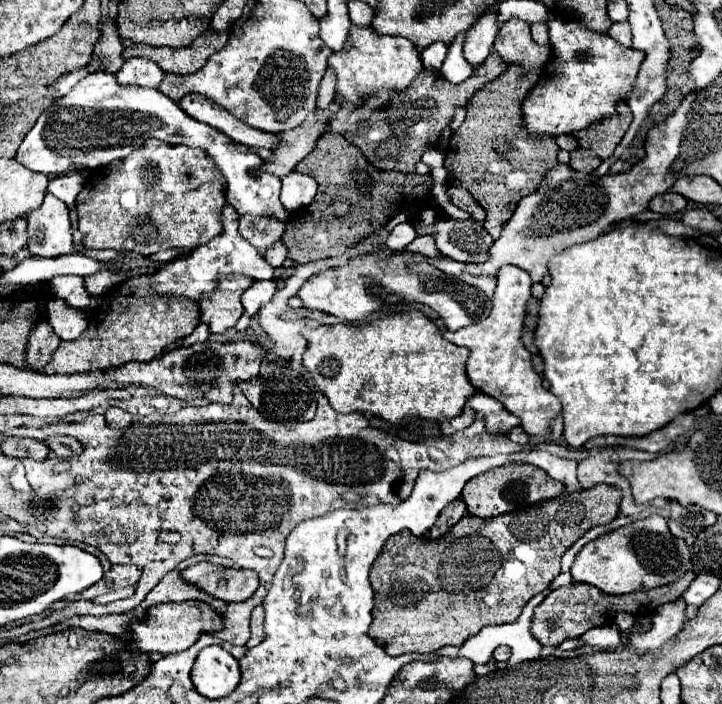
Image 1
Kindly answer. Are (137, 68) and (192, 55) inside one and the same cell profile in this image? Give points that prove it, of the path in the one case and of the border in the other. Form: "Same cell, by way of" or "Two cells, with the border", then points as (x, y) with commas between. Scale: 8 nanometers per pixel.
Two cells, with the border (125, 60), (131, 58), (149, 59), (150, 61), (154, 61), (154, 63), (157, 63), (167, 74)

